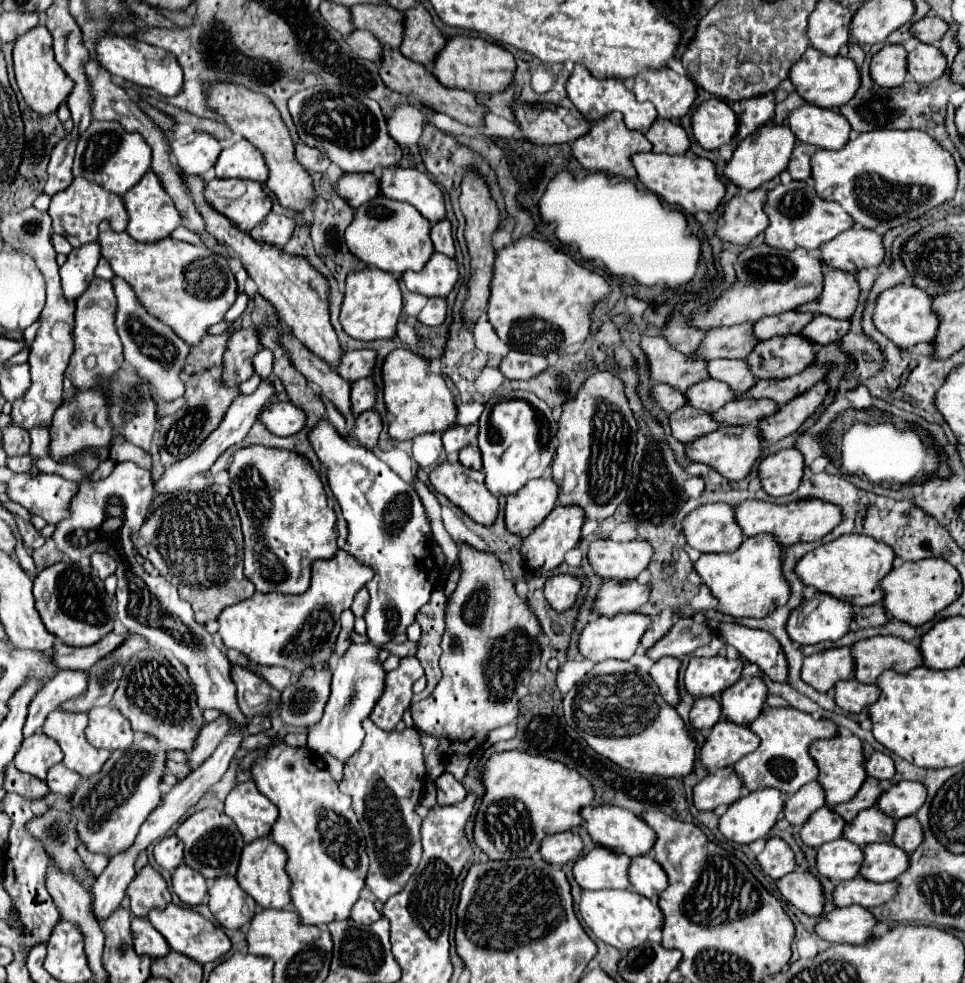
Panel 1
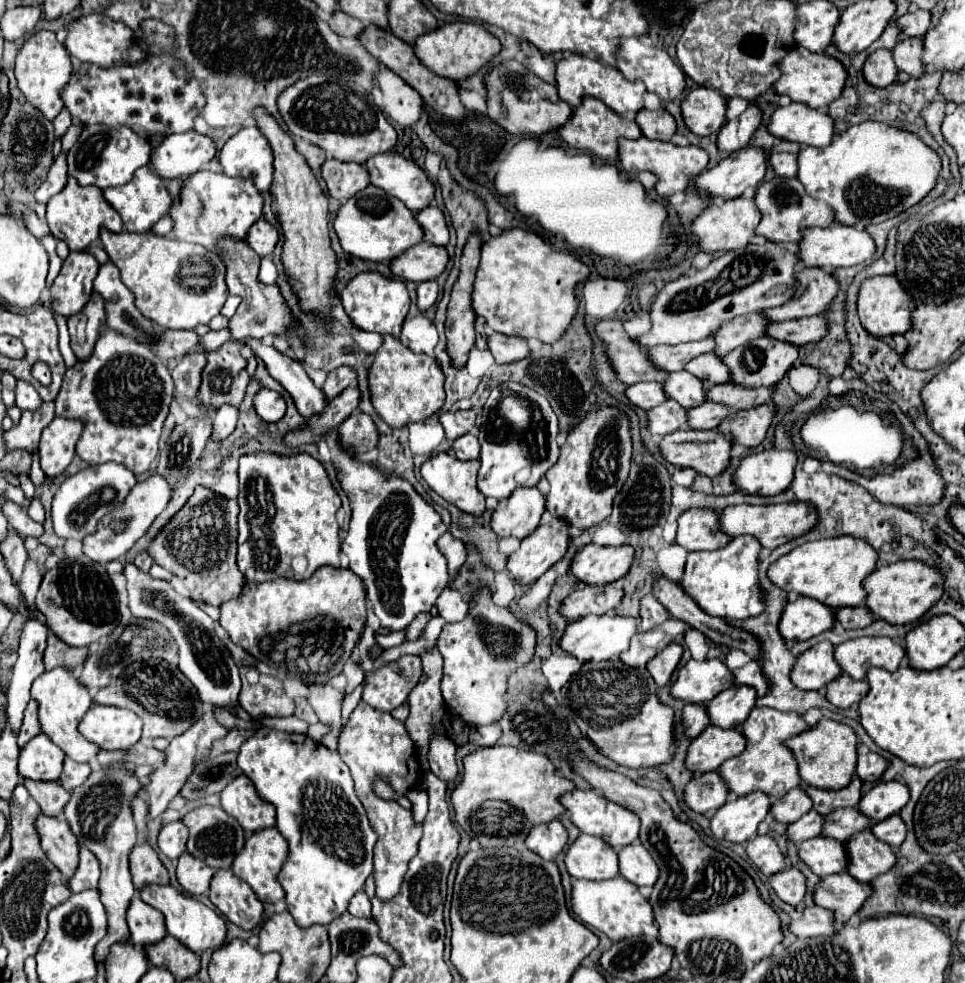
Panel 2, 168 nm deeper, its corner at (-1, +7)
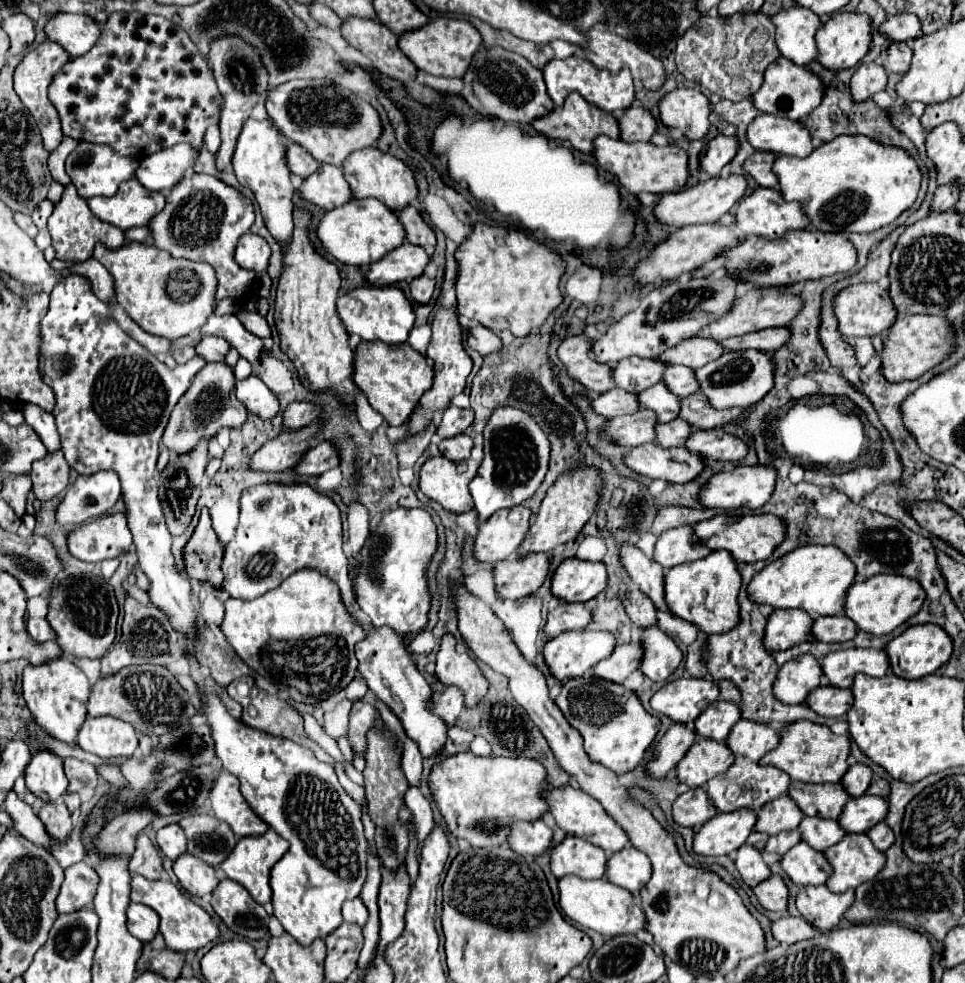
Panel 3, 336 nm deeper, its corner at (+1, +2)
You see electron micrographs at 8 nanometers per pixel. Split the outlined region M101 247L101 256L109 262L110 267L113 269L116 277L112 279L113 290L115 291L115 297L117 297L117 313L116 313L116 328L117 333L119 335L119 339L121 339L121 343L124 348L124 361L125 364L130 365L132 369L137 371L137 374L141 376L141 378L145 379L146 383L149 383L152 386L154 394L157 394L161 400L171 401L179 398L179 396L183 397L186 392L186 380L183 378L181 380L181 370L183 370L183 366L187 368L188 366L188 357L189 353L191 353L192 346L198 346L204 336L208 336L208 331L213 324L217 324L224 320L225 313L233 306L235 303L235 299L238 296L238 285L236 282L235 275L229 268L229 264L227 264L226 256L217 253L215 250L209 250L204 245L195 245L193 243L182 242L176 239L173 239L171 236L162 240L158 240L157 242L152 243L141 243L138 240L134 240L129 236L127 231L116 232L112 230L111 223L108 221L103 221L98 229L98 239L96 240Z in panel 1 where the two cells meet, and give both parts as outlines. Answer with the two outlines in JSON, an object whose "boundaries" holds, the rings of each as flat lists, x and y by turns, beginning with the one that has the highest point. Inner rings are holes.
{"boundaries":[[[103,221,98,229,98,239,101,247,101,256,109,262,116,277,128,282,133,287,141,304,147,308,150,314,185,340,190,347,198,346,213,324,224,320,225,313,233,306,238,296,238,285,235,275,227,264,226,256,209,250,204,245,182,242,171,236,157,242,141,243,129,236,127,231,116,232,112,230,111,223]],[[119,277,112,279,113,290,117,297,116,328,124,348,125,364,137,371,146,383,152,386,154,394,161,400,171,401,183,397,186,392,186,380,181,380,183,366,187,368,191,347,177,336,173,329,157,317,150,314,138,300,133,287]]]}

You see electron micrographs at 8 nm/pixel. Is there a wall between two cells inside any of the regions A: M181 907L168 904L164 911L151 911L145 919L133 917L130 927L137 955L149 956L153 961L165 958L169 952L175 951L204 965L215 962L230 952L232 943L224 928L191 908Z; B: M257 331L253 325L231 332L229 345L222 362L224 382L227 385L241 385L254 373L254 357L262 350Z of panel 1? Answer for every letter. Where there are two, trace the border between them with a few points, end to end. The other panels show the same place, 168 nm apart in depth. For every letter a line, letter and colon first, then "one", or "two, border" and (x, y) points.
A: two, border (147, 917), (149, 922), (161, 934), (171, 951)
B: one

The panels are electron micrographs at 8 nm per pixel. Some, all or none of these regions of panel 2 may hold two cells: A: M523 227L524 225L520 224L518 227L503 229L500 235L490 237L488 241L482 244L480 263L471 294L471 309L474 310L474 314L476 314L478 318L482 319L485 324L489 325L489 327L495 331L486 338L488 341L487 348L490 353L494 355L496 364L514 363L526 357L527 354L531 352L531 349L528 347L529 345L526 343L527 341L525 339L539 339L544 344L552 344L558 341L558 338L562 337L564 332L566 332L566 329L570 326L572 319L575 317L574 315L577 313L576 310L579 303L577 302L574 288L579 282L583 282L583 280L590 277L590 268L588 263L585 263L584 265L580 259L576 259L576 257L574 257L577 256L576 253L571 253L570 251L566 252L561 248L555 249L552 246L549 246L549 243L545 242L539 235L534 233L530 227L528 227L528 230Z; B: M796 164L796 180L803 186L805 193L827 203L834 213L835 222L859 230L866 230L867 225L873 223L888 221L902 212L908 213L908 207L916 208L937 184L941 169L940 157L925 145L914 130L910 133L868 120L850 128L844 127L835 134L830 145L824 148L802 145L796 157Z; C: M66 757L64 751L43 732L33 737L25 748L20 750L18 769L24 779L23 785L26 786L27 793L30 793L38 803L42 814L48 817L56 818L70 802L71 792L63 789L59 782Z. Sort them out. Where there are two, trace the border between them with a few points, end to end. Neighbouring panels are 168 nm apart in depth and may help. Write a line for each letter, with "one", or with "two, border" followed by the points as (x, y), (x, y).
A: two, border (495, 332), (504, 332), (520, 336), (524, 339)
B: one
C: two, border (24, 779), (41, 780), (58, 781)

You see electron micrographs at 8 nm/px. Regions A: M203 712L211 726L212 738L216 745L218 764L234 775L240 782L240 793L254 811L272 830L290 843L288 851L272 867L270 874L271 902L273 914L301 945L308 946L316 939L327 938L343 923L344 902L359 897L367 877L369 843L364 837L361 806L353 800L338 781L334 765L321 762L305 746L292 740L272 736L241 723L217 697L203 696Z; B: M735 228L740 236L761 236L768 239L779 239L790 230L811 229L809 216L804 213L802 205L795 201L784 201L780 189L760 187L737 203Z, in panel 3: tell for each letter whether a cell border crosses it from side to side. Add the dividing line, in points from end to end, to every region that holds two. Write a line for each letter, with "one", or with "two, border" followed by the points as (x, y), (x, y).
A: one
B: one

